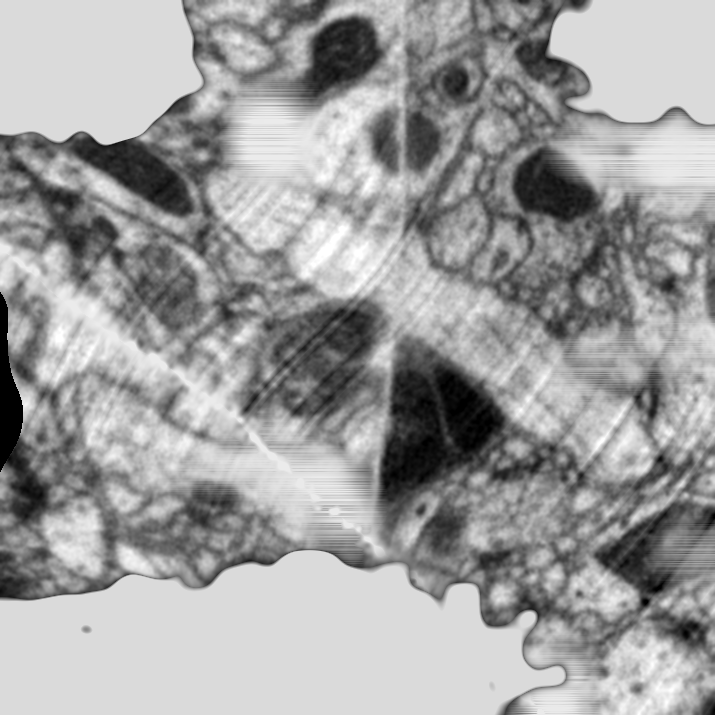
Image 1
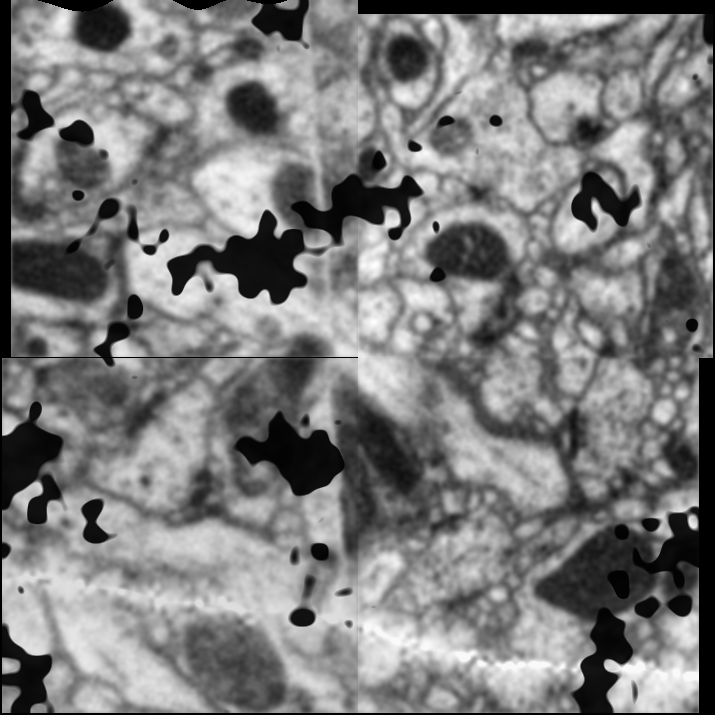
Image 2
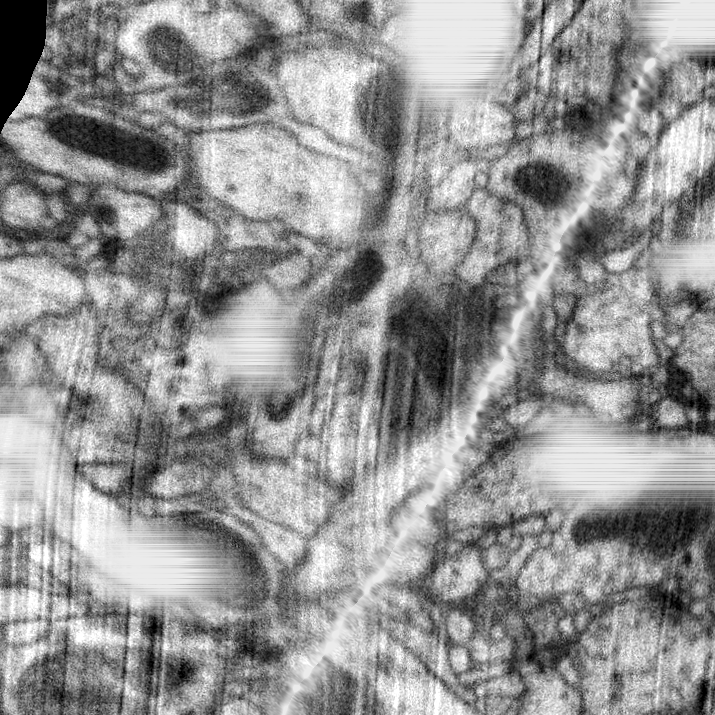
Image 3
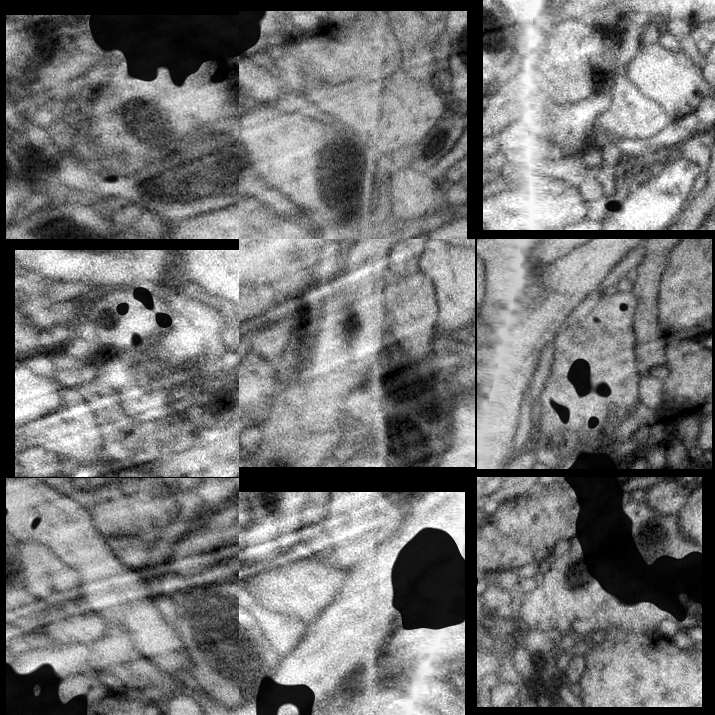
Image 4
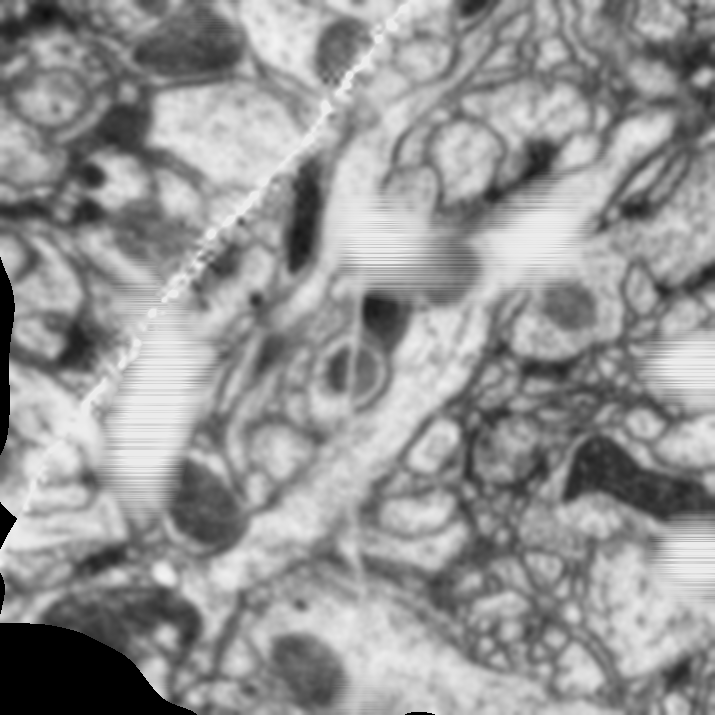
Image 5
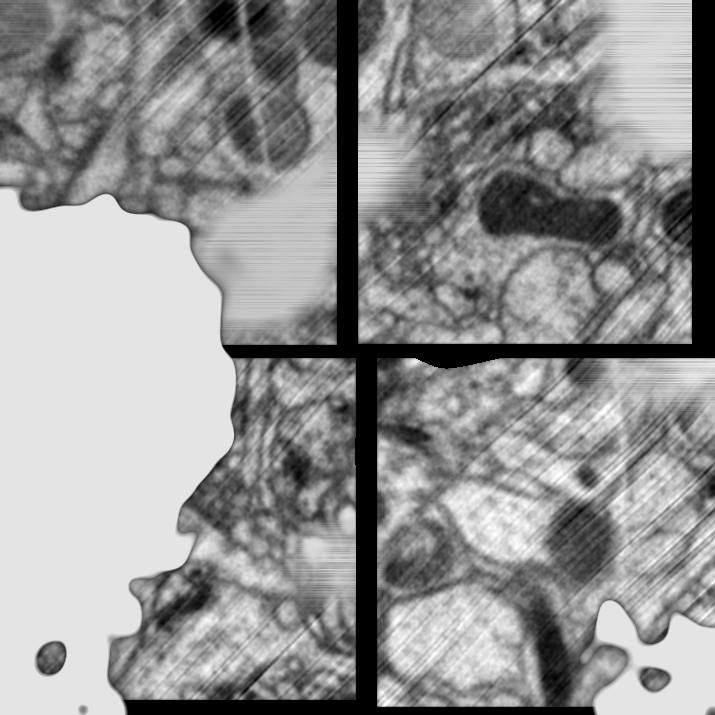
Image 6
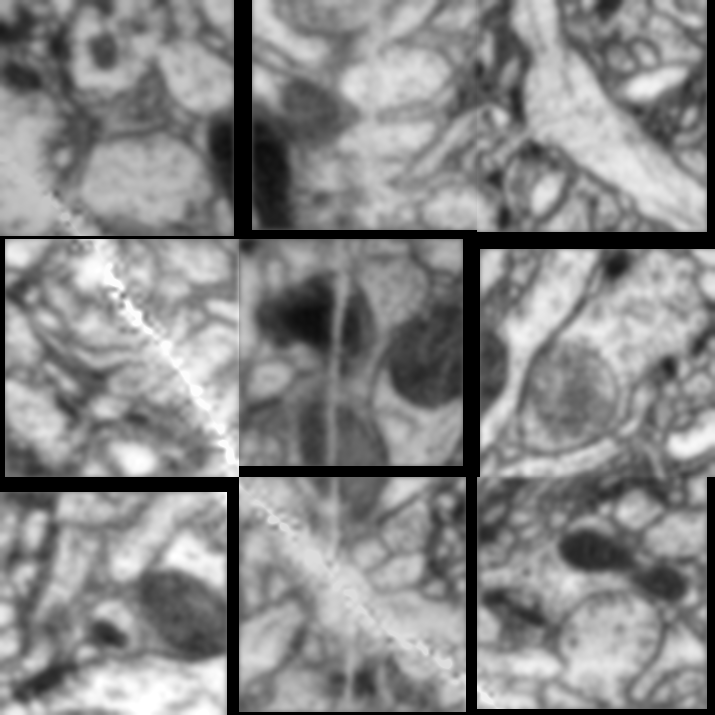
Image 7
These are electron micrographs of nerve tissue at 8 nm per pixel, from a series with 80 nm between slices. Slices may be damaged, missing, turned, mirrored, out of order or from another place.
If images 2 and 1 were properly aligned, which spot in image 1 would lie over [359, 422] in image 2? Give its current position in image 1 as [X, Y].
[439, 367]

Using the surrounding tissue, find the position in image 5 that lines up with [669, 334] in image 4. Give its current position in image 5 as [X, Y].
[660, 276]

